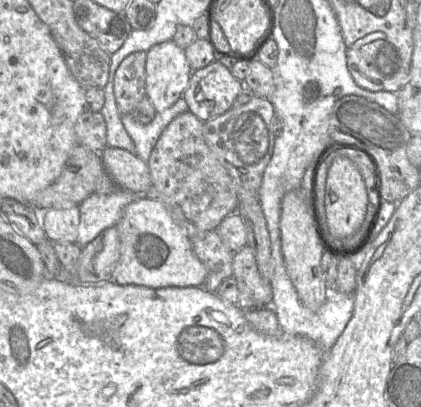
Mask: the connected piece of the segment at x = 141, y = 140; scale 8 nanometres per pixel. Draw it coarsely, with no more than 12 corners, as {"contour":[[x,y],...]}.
{"contour":[[180,97],[145,125],[131,114],[121,116],[135,144],[135,154],[147,162],[164,129],[187,111]]}

